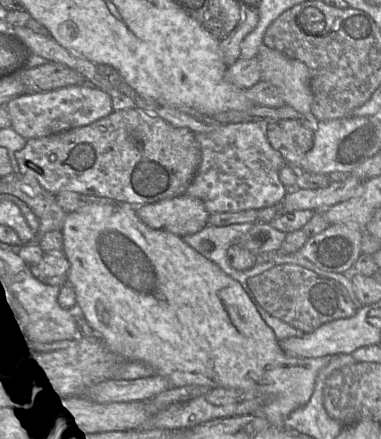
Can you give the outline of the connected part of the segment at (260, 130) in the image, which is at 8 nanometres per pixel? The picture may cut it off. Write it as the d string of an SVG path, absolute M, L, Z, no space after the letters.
M259 123L221 124L211 132L196 134L201 150L201 163L185 193L203 201L209 214L248 209L260 210L283 202L289 190L280 181L279 171L286 163L280 153L269 144L265 125Z

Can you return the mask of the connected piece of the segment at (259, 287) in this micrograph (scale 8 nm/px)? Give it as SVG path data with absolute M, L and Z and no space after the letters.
M275 265L248 280L248 286L260 306L271 316L287 323L301 333L310 333L322 324L356 314L345 288L334 280L320 277L298 265Z

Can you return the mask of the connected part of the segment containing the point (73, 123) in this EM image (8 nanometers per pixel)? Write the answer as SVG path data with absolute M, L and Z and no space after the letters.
M72 85L46 92L24 93L9 100L5 107L11 119L11 127L27 140L89 125L114 111L112 96L109 93L83 85Z

